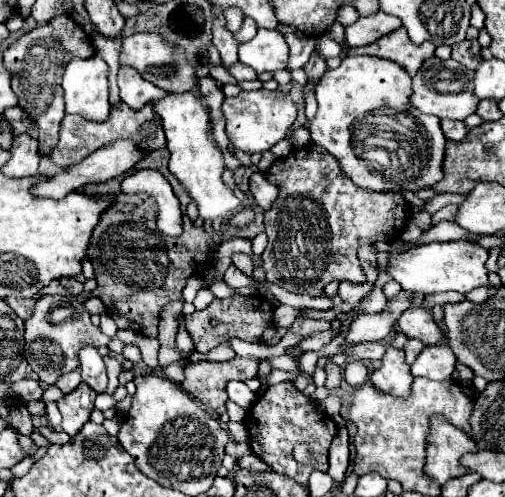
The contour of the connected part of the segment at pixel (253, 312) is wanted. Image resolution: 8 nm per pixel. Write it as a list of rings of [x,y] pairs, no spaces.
[[[234,296],[226,300],[214,300],[206,310],[194,312],[192,316],[184,318],[186,330],[190,332],[196,350],[206,354],[218,344],[230,340],[230,338],[240,338],[246,342],[258,342],[262,332],[272,326],[272,306],[268,308],[268,302],[262,296]]]

